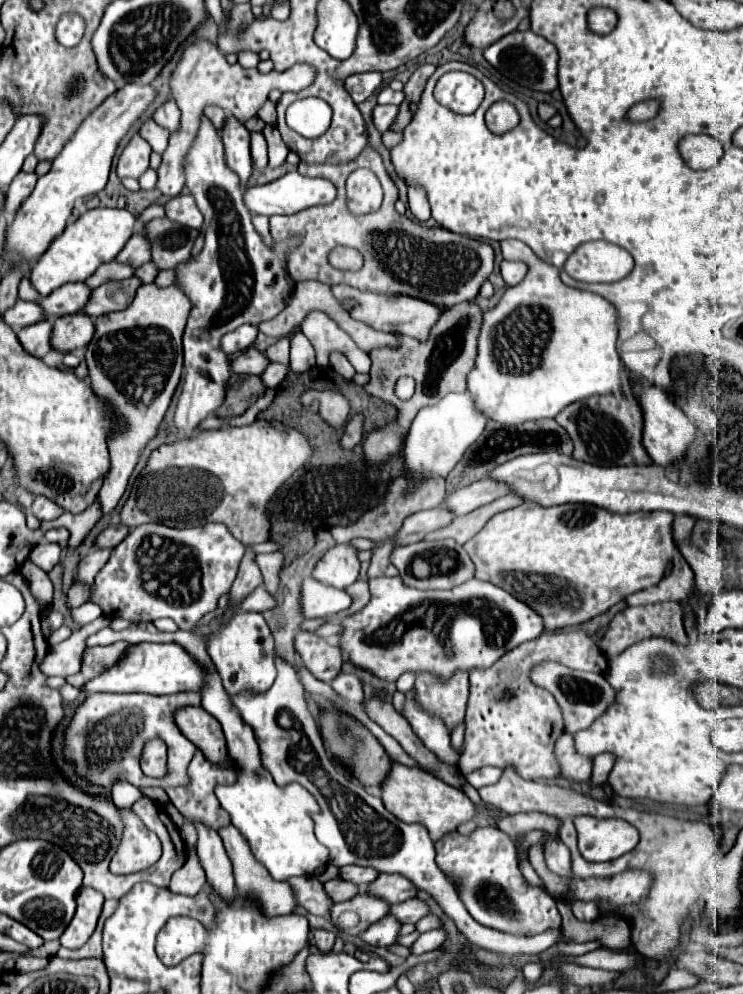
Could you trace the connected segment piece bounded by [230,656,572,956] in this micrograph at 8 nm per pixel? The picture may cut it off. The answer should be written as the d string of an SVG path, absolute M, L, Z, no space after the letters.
M276 656L276 666L278 678L266 692L244 690L236 696L230 696L230 700L232 706L240 712L242 720L252 726L262 752L262 764L270 770L274 782L278 786L298 782L316 796L322 808L322 814L314 820L316 838L330 850L330 864L338 868L348 864L374 866L380 868L380 872L398 872L408 876L420 890L426 890L436 898L442 910L456 922L456 926L472 944L496 954L540 954L560 942L572 942L562 934L562 928L552 928L542 934L522 938L478 924L464 908L452 882L448 882L446 874L436 864L436 848L428 830L422 824L406 824L396 818L386 810L384 802L378 796L366 792L358 784L352 784L352 780L348 780L332 764L324 752L320 732L316 732L316 722L312 720L312 714L304 700L304 688L296 676L296 670L280 656Z

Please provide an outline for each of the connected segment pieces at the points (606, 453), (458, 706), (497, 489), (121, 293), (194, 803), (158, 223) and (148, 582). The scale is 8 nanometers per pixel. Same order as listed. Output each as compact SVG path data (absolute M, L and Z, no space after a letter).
M598 396L580 404L570 404L556 416L556 422L574 438L572 458L596 466L628 466L650 464L650 456L642 446L642 412L632 398Z
M456 670L450 678L442 680L430 672L416 676L416 698L430 712L440 716L448 728L464 720L468 700L468 672Z
M482 478L466 488L460 488L456 492L452 492L444 504L448 508L452 508L452 512L456 512L458 516L462 514L468 514L484 504L490 504L494 502L496 498L504 496L504 494L510 494L510 486L508 484L502 484L498 480L492 480L492 478Z
M132 276L128 280L106 282L92 292L92 300L88 302L88 308L84 308L84 312L88 312L88 316L92 316L92 318L98 318L102 314L124 310L134 300L134 294L140 284L142 282L136 276Z
M196 750L194 758L190 760L190 766L188 766L188 778L190 782L186 786L174 786L174 788L166 788L166 794L168 798L172 800L172 804L188 818L188 820L200 820L208 826L212 826L214 830L218 830L220 826L228 824L228 814L224 812L224 808L218 804L218 798L214 796L214 786L216 784L230 784L232 780L236 780L236 770L232 768L232 764L228 766L222 766L222 764L216 764L216 762L210 762L202 750Z
M168 218L148 222L146 232L148 240L152 240L152 262L156 262L160 270L188 262L194 240L200 236L200 228L188 228Z
M142 524L130 530L130 534L112 550L110 560L106 562L106 566L96 574L94 580L94 592L92 592L92 602L100 604L100 608L104 610L106 616L118 616L124 620L132 620L132 622L154 622L158 618L172 618L180 630L192 630L196 626L196 622L208 614L214 612L218 608L218 598L222 594L226 594L232 588L232 582L236 578L238 572L238 564L240 564L240 556L244 556L244 544L238 542L224 524L206 524L206 526L194 526L194 528L170 528L164 524Z

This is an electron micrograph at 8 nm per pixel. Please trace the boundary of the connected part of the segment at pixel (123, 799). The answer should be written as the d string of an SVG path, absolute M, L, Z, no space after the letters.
M116 780L112 784L112 792L110 792L110 796L118 808L130 808L138 800L140 794L142 792L126 780Z

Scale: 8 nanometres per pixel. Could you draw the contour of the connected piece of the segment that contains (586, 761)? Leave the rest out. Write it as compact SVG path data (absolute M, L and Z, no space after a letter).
M564 732L560 740L556 742L556 760L560 760L560 768L564 772L564 778L586 782L592 776L594 758L582 756L574 746L574 734Z

